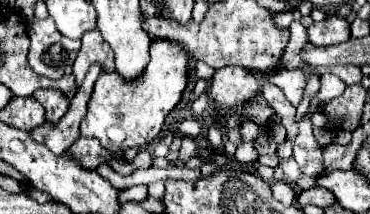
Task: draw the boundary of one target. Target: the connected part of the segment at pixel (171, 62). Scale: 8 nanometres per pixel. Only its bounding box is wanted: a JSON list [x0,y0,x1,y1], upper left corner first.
[80,39,188,151]

